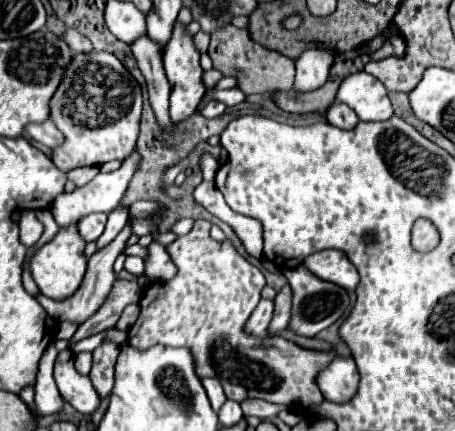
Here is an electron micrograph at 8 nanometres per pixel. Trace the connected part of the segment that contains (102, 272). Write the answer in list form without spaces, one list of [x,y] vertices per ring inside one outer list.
[[[132,220],[120,230],[120,234],[118,234],[110,244],[106,244],[106,246],[100,248],[100,250],[96,250],[96,254],[88,260],[88,272],[86,272],[86,276],[84,276],[84,282],[82,282],[80,290],[76,290],[76,294],[72,294],[72,298],[68,298],[68,300],[64,300],[64,302],[56,302],[56,300],[50,300],[50,298],[46,298],[44,294],[39,293],[36,294],[36,300],[40,302],[40,306],[42,306],[52,318],[56,318],[56,320],[68,320],[68,322],[72,322],[72,324],[84,324],[84,322],[104,304],[104,298],[108,298],[108,290],[112,288],[112,284],[114,284],[114,280],[116,280],[116,274],[114,274],[114,270],[112,270],[112,264],[114,264],[114,260],[120,256],[120,252],[126,248],[126,242],[128,242],[130,236],[132,236]]]

